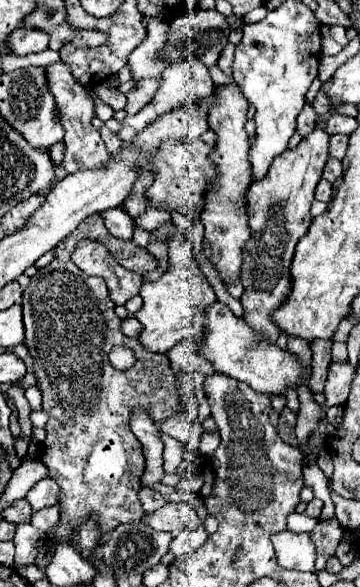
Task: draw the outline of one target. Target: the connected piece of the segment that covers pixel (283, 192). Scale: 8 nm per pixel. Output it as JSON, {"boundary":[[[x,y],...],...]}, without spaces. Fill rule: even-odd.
{"boundary":[[[334,109],[322,113],[316,121],[314,131],[304,137],[296,149],[286,149],[282,155],[278,155],[272,161],[268,173],[262,179],[254,181],[248,191],[248,225],[252,229],[252,237],[244,247],[246,255],[240,277],[244,295],[240,303],[244,307],[244,321],[248,321],[270,341],[276,341],[282,333],[270,319],[270,313],[282,305],[290,291],[290,261],[298,239],[306,235],[312,225],[310,205],[314,201],[314,189],[322,179],[326,161],[330,159],[330,133],[324,129],[324,121],[328,121],[330,115],[334,115]]]}

